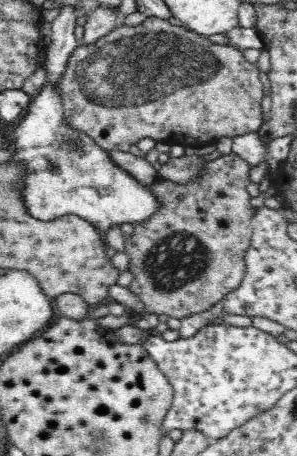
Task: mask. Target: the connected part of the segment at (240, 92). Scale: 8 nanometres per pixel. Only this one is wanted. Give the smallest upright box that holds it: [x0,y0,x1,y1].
[57,16,264,151]

